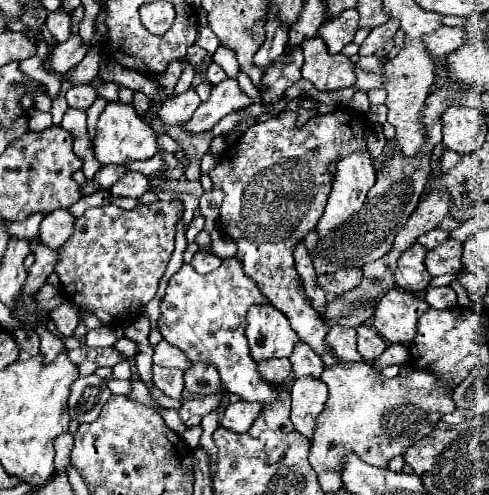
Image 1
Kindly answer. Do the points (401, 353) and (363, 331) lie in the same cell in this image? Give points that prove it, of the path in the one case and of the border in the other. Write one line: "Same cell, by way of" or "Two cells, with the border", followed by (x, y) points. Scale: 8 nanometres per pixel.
Two cells, with the border (372, 362), (375, 362), (375, 359), (378, 359), (387, 350), (388, 344)

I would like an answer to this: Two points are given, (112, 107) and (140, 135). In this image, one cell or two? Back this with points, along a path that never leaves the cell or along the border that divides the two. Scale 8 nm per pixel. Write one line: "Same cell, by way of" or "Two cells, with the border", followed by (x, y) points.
Same cell, by way of (128, 132)

